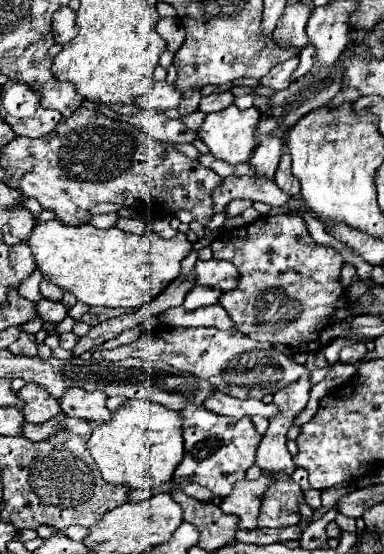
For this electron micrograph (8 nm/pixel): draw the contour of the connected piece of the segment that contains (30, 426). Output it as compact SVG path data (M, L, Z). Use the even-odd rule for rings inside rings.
M59 413L53 419L49 419L47 423L25 423L23 425L23 437L31 439L31 441L43 441L43 439L57 433L57 427L59 427L61 419L67 419L67 417L63 413Z

